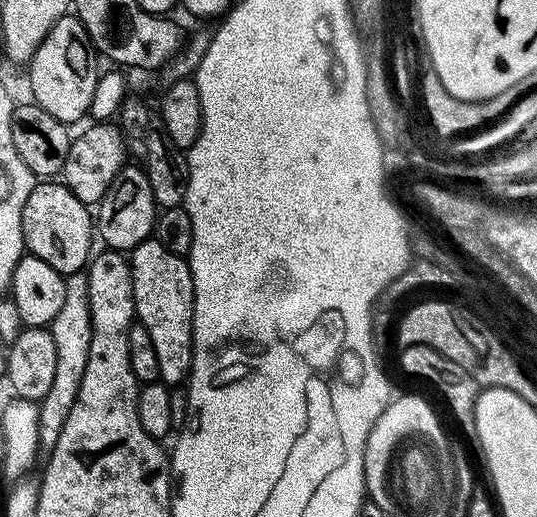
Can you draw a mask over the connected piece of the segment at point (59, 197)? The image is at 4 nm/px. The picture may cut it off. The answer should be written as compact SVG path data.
M47 179L36 184L35 188L31 190L29 199L25 199L25 207L23 208L23 244L26 252L30 256L49 263L49 267L53 267L58 273L64 275L77 273L88 264L93 253L93 250L91 251L91 233L93 237L92 210L84 205L81 199L77 199L73 191L58 180Z

